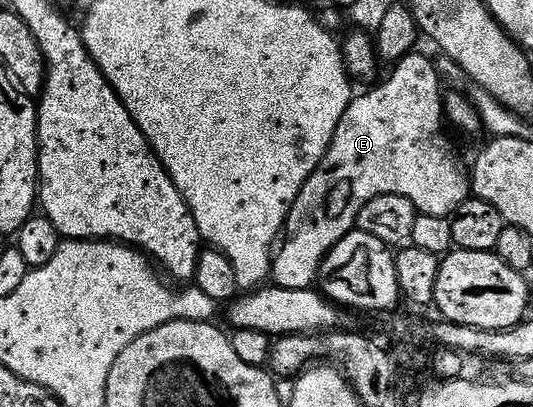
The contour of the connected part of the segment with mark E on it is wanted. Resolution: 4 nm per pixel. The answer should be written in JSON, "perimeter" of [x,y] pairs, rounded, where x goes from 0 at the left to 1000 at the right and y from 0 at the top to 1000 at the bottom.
{"perimeter":[[[775,123],[764,128],[762,135],[756,135],[754,143],[741,150],[741,157],[734,167],[737,167],[737,172],[720,201],[679,231],[670,229],[651,256],[649,270],[644,273],[642,287],[636,290],[634,305],[629,310],[627,329],[621,332],[619,349],[614,354],[612,373],[608,373],[604,388],[598,393],[597,408],[576,432],[574,447],[561,462],[559,477],[553,479],[552,496],[546,501],[546,511],[538,521],[538,536],[533,543],[523,604],[505,651],[505,686],[516,705],[529,710],[583,705],[595,690],[600,649],[617,612],[623,602],[634,597],[642,582],[655,577],[655,570],[666,553],[672,516],[675,516],[677,506],[685,504],[694,486],[702,486],[713,474],[752,477],[754,484],[769,486],[782,523],[822,526],[824,531],[839,533],[880,484],[880,430],[872,410],[869,418],[861,393],[856,391],[846,349],[829,324],[829,310],[833,312],[833,231],[831,224],[826,226],[826,192],[812,152],[799,135],[788,130],[788,123]]]}

